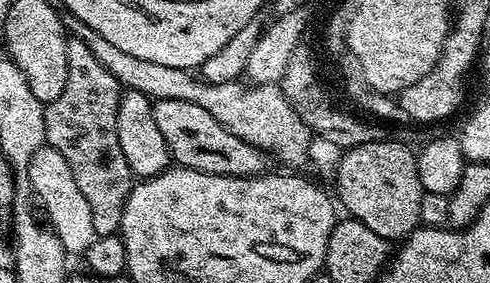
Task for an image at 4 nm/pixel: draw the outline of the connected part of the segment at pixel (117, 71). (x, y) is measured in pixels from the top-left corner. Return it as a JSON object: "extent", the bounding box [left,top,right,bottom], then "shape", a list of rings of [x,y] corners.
{"extent":[70,20,314,165],"shape":[[[73,20],[70,25],[71,36],[82,39],[82,43],[98,59],[114,79],[124,89],[142,91],[142,95],[155,100],[186,99],[190,103],[198,103],[205,111],[210,111],[230,135],[238,135],[246,143],[250,143],[269,158],[281,161],[284,165],[304,165],[308,161],[308,148],[312,145],[314,134],[298,115],[298,111],[289,103],[279,84],[253,85],[243,80],[226,83],[210,83],[193,75],[187,69],[165,67],[162,63],[150,63],[150,59],[138,59],[138,55],[130,55],[119,47],[114,47],[110,39],[106,39],[98,31]]]}

